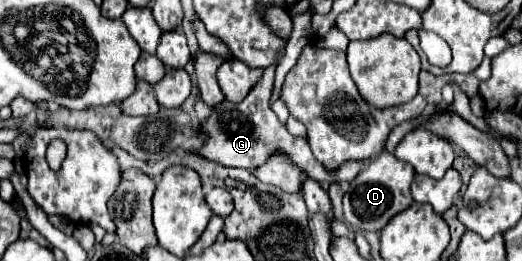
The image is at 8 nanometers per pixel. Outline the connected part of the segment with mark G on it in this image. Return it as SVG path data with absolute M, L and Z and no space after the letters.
M271 66L263 72L261 80L251 88L247 98L241 100L239 104L233 104L229 100L223 100L221 104L217 104L211 110L211 116L195 128L195 134L203 136L203 144L201 144L201 148L197 148L193 152L197 156L213 160L217 164L231 166L231 168L245 168L245 170L255 170L261 164L265 164L267 158L281 152L281 154L289 156L301 168L301 172L305 172L307 176L311 176L313 180L321 182L321 184L323 182L329 182L329 184L331 182L351 182L359 174L359 170L363 168L365 162L353 162L353 164L347 162L337 172L327 172L321 164L317 164L307 140L291 136L287 132L285 124L281 124L279 118L275 116L275 112L271 110L269 98L273 92L273 76L275 76L275 66Z

